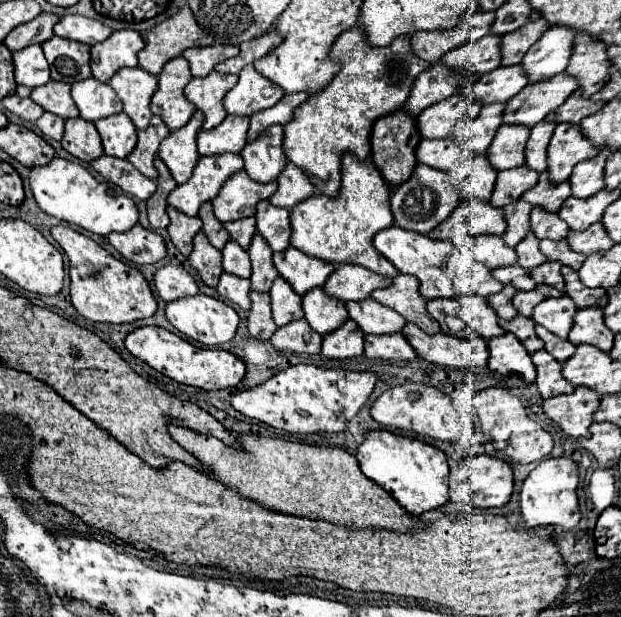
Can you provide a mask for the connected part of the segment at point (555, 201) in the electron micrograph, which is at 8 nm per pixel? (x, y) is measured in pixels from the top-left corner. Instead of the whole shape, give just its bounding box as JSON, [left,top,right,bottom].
[522,172,570,212]

